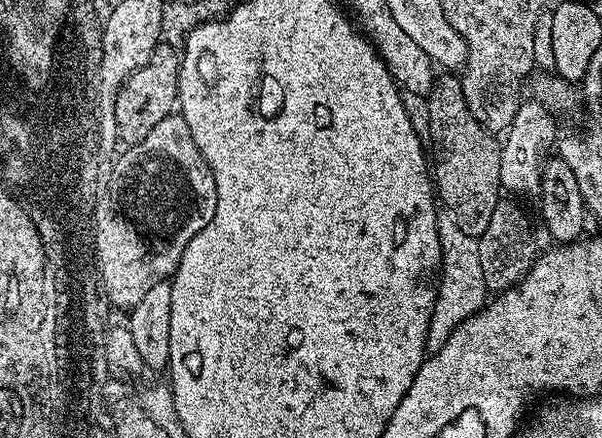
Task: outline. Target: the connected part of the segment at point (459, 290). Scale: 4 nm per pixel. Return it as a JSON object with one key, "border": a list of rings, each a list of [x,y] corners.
{"border":[[[440,210],[438,217],[437,229],[441,241],[443,266],[437,276],[435,304],[431,307],[431,320],[427,330],[428,352],[442,349],[445,341],[449,341],[449,337],[457,329],[457,325],[465,322],[470,315],[477,314],[489,299],[489,292],[485,285],[485,273],[481,273],[478,238],[474,235],[467,235],[450,211]]]}

